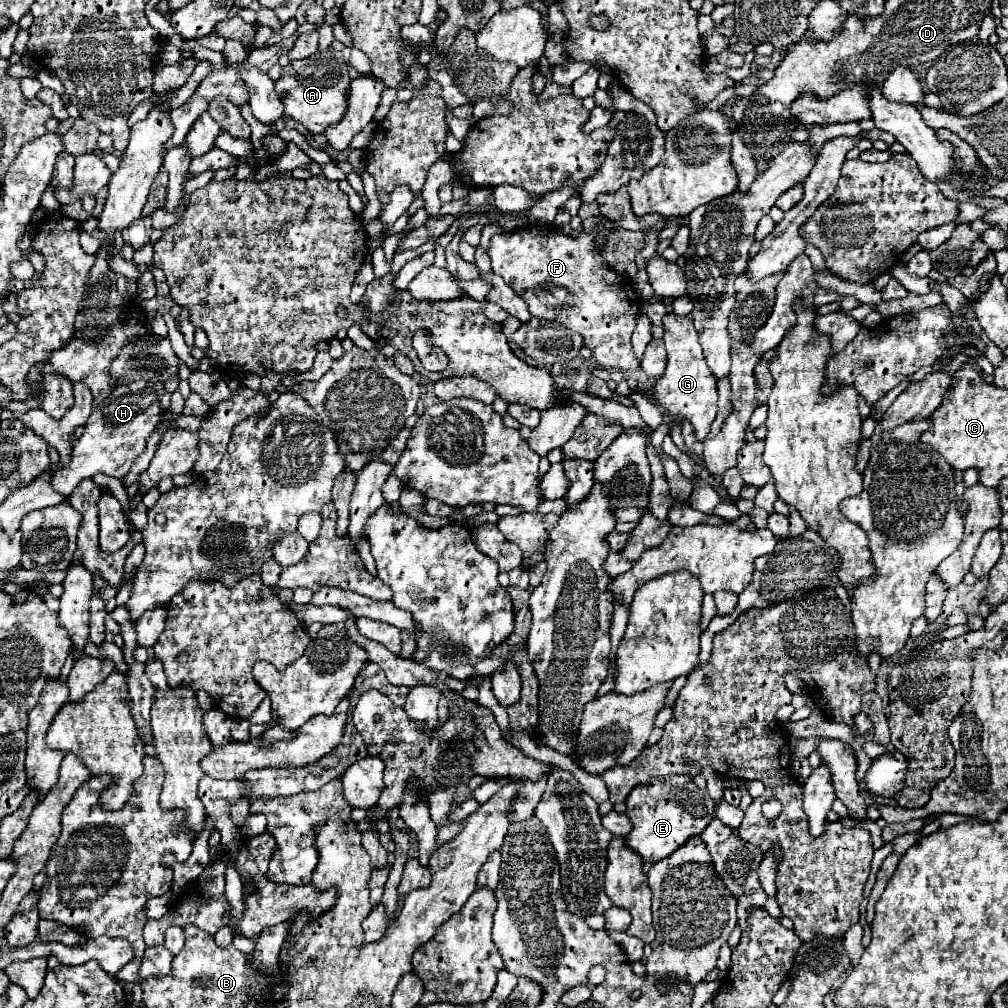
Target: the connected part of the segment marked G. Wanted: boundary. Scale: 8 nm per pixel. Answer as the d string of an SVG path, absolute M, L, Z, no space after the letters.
M668 313L664 319L664 345L668 351L668 363L664 375L656 381L652 391L652 401L668 415L672 421L690 421L696 439L702 441L710 433L710 425L716 417L716 377L708 369L702 347L698 343L698 333L692 325L692 317L678 317Z

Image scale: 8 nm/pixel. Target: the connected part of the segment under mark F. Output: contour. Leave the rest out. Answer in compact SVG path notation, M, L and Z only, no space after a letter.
M532 225L522 231L510 231L510 233L496 233L492 235L490 243L490 261L492 271L504 279L506 285L510 285L530 307L530 313L540 319L556 321L570 331L584 337L584 347L592 351L592 357L602 365L604 369L618 369L618 371L636 371L640 367L640 361L636 359L630 343L630 335L636 325L636 317L640 313L642 297L634 291L632 281L612 269L606 267L604 259L600 259L598 249L594 247L594 231L580 233L578 237L564 235L560 231Z

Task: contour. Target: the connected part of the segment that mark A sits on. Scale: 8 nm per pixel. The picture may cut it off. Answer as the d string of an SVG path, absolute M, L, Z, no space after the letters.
M328 49L308 59L290 61L286 67L282 67L282 75L278 81L274 81L274 87L276 95L284 103L286 117L294 119L296 123L302 123L310 133L324 133L324 129L328 125L338 123L346 111L344 95L348 83L350 83L350 73L342 51Z

